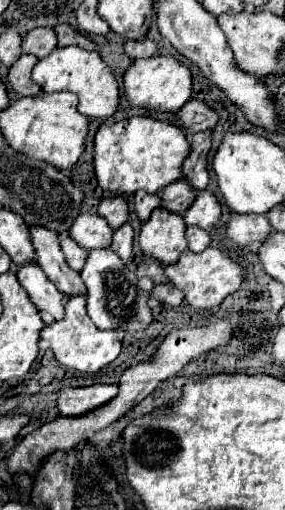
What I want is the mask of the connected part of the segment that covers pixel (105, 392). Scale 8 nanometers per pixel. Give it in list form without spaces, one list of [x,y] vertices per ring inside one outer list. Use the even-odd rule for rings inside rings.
[[[94,383],[88,387],[64,387],[56,391],[56,407],[60,415],[84,415],[100,403],[108,403],[118,393],[116,385]]]

